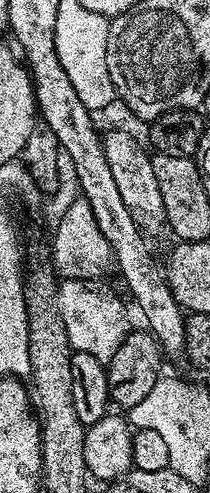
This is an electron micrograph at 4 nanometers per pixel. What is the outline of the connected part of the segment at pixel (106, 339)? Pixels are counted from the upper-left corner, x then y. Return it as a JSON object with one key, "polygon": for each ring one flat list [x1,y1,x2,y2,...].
{"polygon":[[66,278,59,286,59,301,67,324,70,347,87,352,95,356,95,360,108,364,119,344,123,344,126,334,130,333,131,326,125,319,126,299,121,299,111,287,103,283,96,278]]}

